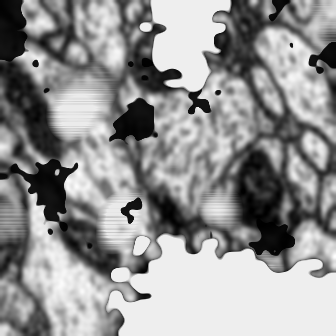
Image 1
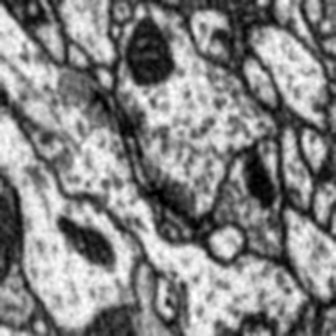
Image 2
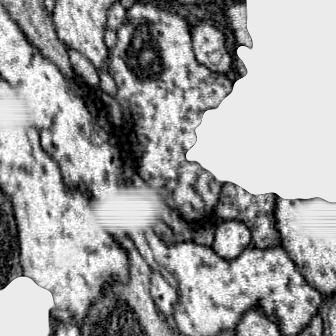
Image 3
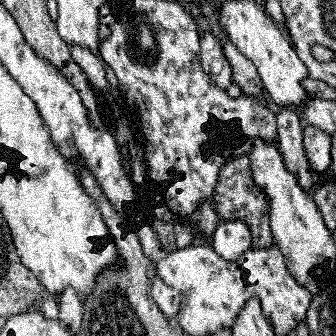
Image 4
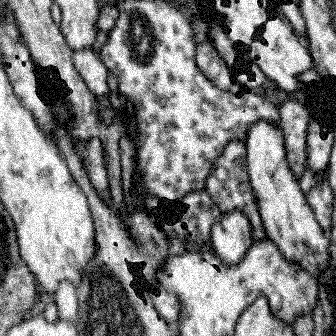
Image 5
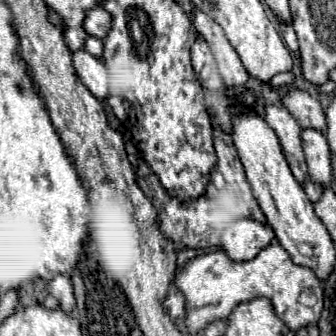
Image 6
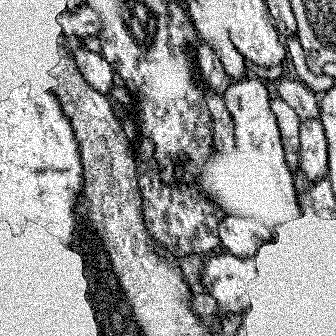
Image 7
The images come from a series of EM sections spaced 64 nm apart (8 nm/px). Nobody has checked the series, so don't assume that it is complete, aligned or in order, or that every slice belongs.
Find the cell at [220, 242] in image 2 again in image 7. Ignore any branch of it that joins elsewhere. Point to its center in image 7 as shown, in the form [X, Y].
[241, 235]

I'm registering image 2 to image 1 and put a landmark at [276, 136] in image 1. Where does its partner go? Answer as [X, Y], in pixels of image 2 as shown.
[274, 136]

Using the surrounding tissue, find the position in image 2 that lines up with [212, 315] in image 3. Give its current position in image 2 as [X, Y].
[215, 319]

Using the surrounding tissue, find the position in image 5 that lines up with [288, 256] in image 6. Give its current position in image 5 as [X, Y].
[279, 248]

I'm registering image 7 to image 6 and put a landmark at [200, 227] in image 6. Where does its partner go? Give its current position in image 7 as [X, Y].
[193, 225]

